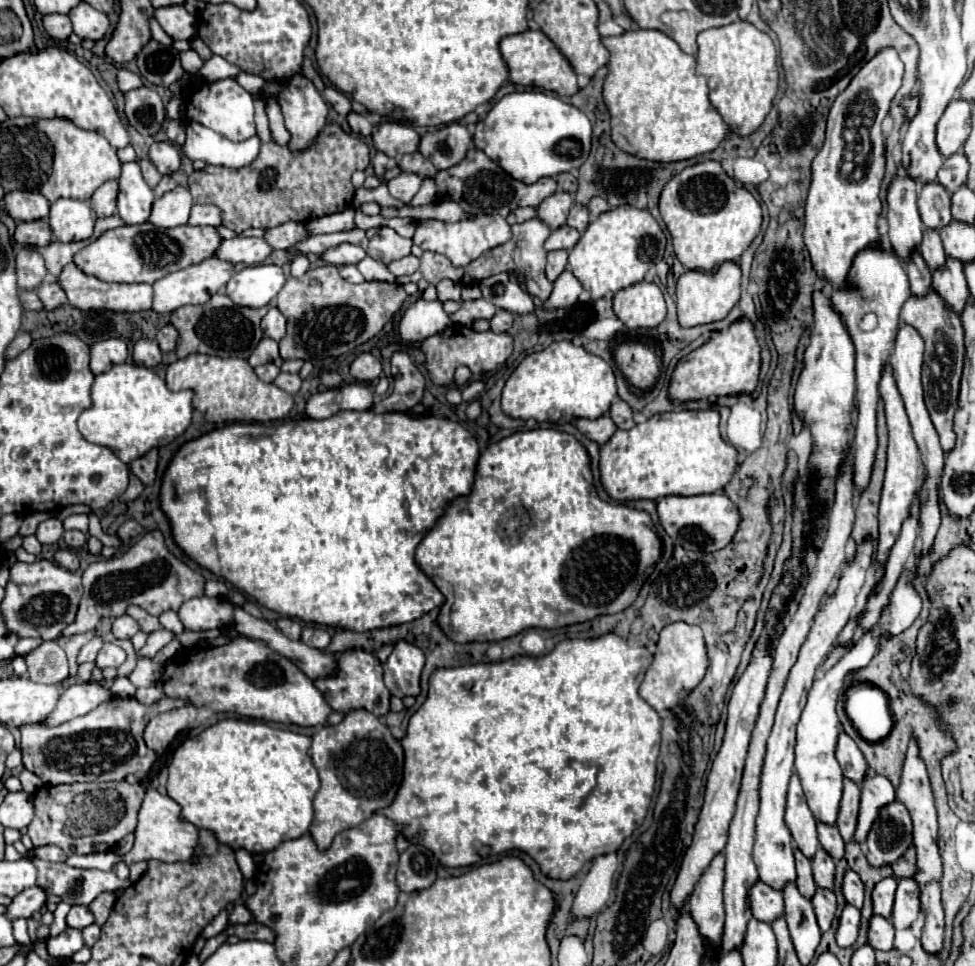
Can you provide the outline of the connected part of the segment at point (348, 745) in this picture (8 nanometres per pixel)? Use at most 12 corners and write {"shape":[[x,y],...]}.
{"shape":[[366,709],[312,737],[320,849],[392,803],[398,739]]}

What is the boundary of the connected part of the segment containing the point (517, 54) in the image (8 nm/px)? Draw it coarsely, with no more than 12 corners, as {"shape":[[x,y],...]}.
{"shape":[[542,31],[502,37],[514,85],[570,97],[574,69]]}

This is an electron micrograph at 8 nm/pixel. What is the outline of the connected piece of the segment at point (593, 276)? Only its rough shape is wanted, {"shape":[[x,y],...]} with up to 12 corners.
{"shape":[[648,211],[600,213],[568,253],[592,295],[640,283],[666,237]]}

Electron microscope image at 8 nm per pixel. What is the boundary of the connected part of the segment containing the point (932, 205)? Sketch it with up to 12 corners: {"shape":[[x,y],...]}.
{"shape":[[938,181],[918,193],[922,223],[942,229],[952,221],[950,191]]}

